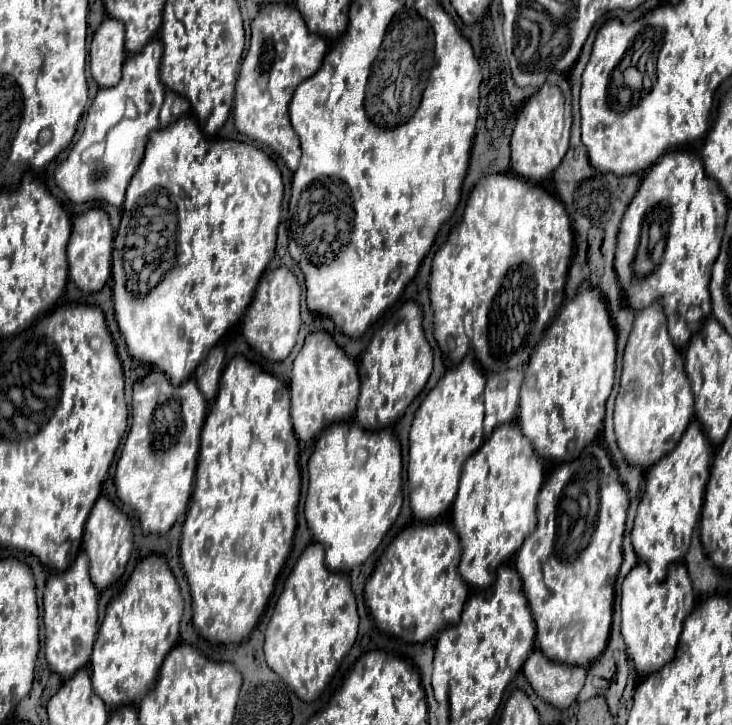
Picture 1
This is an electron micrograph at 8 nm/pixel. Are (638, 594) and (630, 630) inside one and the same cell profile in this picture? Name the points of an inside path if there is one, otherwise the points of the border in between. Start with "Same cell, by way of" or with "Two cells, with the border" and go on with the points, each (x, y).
Same cell, by way of (629, 629)

